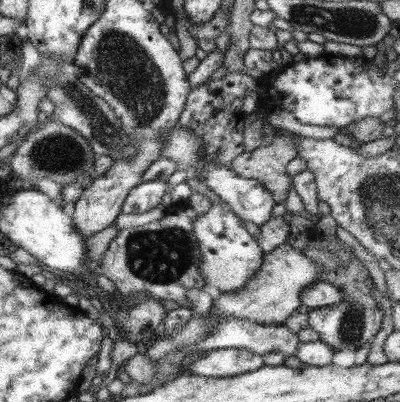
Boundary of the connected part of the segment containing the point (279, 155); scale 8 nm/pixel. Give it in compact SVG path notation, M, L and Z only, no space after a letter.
M274 128L275 138L267 145L261 145L255 150L243 151L230 160L230 167L243 178L258 180L271 194L275 196L275 202L283 202L287 191L292 186L292 177L285 174L287 164L297 157L296 142L303 136L293 134L285 129Z

